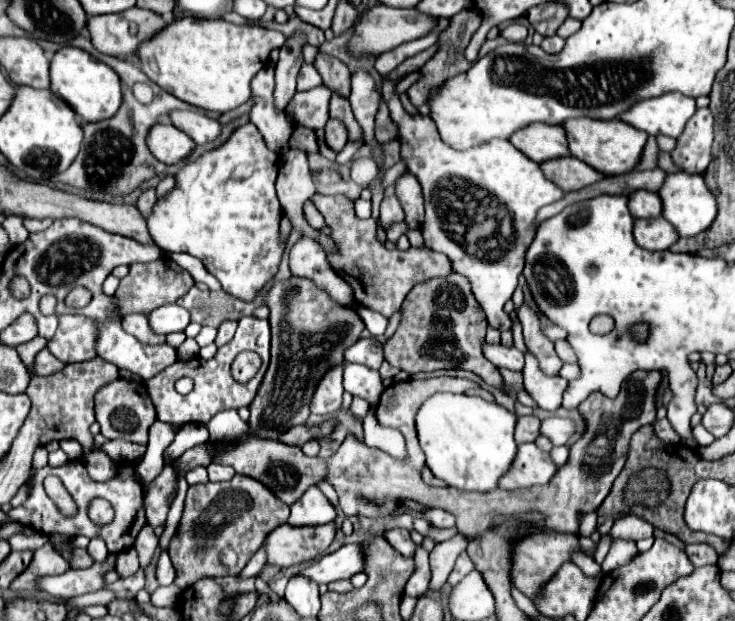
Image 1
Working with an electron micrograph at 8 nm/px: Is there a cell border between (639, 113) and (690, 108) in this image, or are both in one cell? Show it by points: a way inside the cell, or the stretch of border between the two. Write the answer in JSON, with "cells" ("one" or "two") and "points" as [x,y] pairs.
{"cells":"one","points":[[664,116]]}

